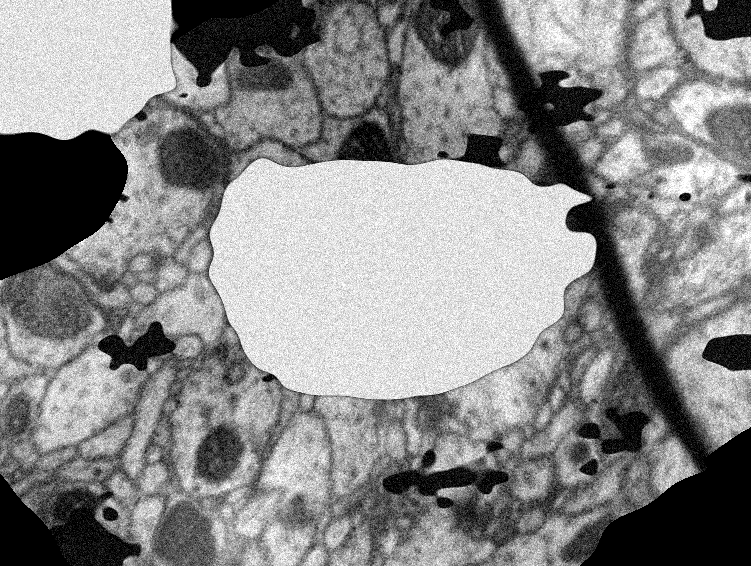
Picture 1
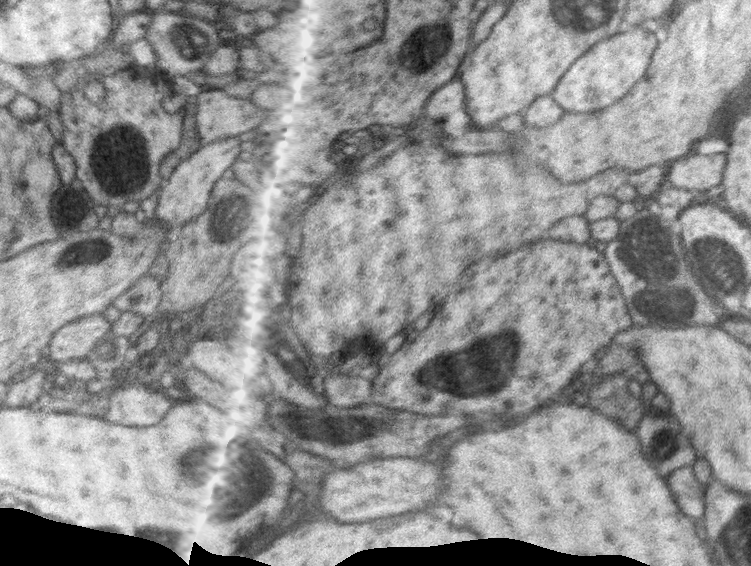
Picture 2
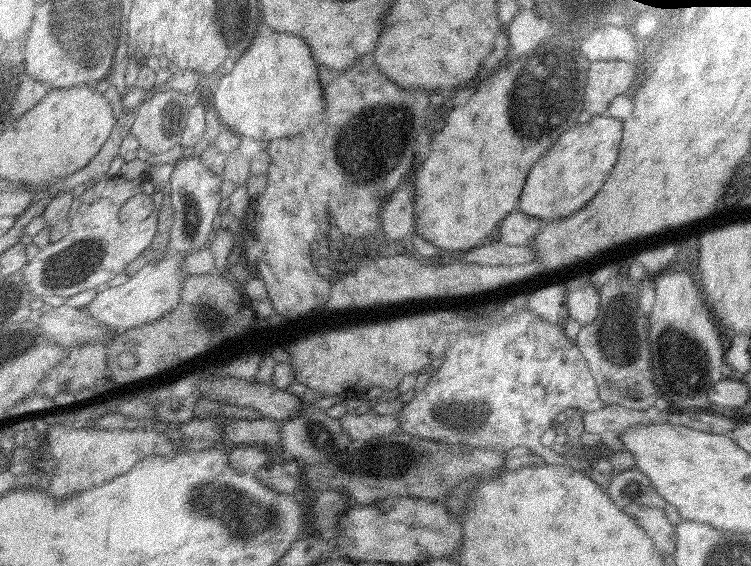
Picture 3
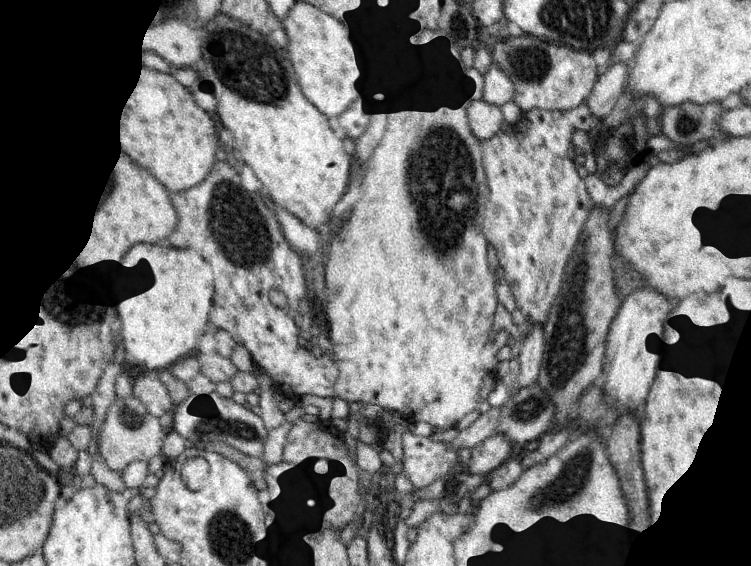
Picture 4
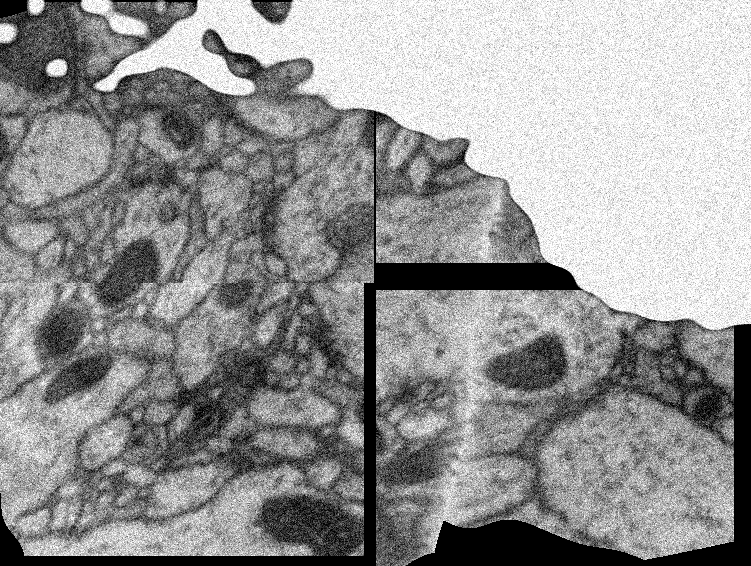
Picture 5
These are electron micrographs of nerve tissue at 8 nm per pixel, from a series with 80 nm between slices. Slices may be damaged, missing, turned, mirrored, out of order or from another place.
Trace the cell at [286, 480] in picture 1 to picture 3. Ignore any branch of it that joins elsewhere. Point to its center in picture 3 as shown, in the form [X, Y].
[123, 307]

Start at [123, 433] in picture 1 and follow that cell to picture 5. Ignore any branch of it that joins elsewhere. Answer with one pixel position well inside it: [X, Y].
[28, 234]

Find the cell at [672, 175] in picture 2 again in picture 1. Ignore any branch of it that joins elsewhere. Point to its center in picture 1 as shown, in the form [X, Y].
[652, 44]

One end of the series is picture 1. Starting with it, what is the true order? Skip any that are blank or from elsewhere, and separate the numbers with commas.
1, 4, 3, 5, 2

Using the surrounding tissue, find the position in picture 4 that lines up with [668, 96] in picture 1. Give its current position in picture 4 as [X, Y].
[509, 8]

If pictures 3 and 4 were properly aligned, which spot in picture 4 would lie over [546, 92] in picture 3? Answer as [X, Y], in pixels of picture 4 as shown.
[239, 57]

